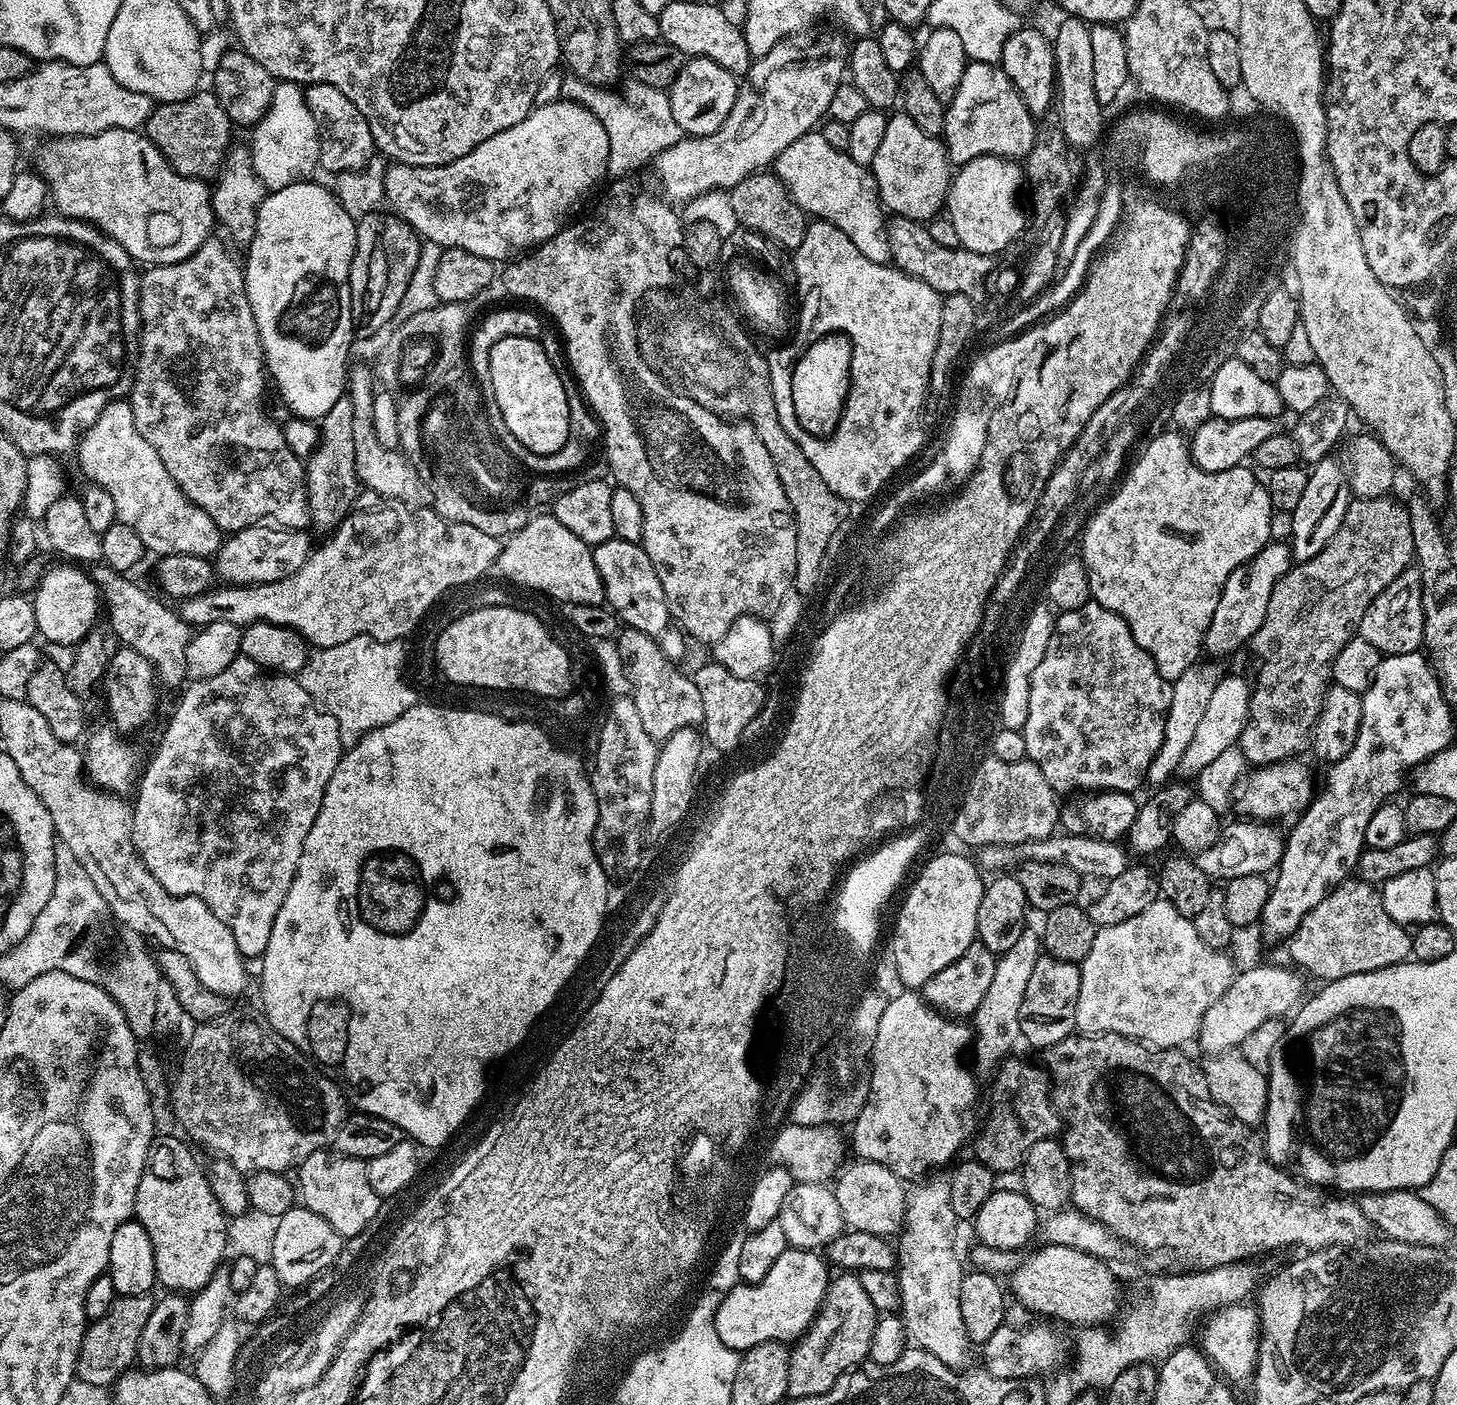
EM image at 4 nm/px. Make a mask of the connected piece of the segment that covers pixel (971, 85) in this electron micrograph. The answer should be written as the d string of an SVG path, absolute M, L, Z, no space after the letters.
M969 62L962 74L962 83L952 100L947 101L945 110L945 126L942 143L948 150L949 161L959 166L979 156L1005 156L1007 160L1023 161L1036 143L1037 121L1026 110L1026 102L1022 102L1022 94L1010 82L1004 69L996 64L977 64Z

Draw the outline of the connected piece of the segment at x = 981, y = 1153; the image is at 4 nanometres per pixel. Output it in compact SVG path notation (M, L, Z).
M1014 1059L1004 1060L994 1072L997 1088L992 1096L992 1109L976 1140L975 1159L995 1173L1020 1170L1030 1148L1040 1139L1055 1137L1062 1128L1060 1116L1052 1104L1047 1071L1028 1060Z

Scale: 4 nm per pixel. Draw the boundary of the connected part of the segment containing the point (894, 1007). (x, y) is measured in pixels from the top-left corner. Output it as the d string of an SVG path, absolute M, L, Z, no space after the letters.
M900 990L893 1000L885 1003L876 1034L879 1039L872 1055L876 1065L861 1112L850 1124L850 1148L859 1159L878 1162L901 1181L912 1182L927 1177L940 1168L939 1164L946 1163L963 1146L972 1128L968 1111L976 1100L976 1080L972 1077L973 1069L964 1065L963 1056L973 1043L974 1032L963 1019L946 1016L933 1008L919 991Z

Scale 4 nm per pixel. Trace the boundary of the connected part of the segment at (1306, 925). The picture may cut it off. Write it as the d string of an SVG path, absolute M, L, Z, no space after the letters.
M1349 878L1331 889L1302 918L1298 930L1287 937L1286 951L1297 969L1327 982L1405 963L1412 955L1412 937L1405 925L1386 914L1386 906L1382 906L1382 898L1373 885Z

